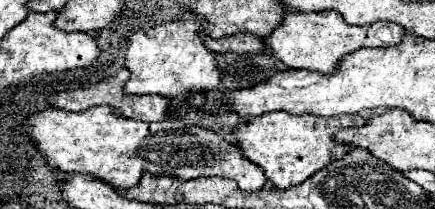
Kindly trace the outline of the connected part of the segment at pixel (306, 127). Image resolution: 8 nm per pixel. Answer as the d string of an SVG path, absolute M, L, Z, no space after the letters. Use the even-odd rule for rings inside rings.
M264 113L260 117L252 117L242 121L234 129L236 145L242 155L258 165L268 181L274 183L276 189L288 189L300 185L316 171L324 169L336 159L342 159L352 147L344 143L332 143L332 135L340 129L338 117L316 117L316 115L288 115L280 113Z

